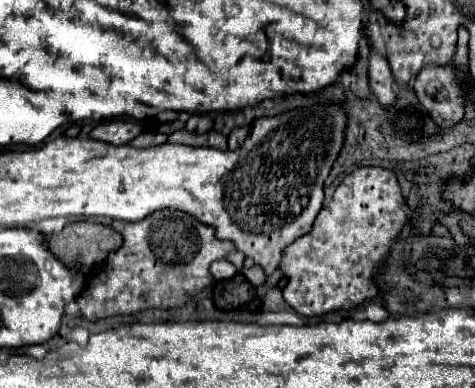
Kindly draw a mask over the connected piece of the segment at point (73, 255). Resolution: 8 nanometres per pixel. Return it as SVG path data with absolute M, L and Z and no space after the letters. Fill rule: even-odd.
M94 222L68 224L60 234L50 234L50 250L66 264L84 264L84 270L100 264L108 252L122 246L122 236L110 226Z

